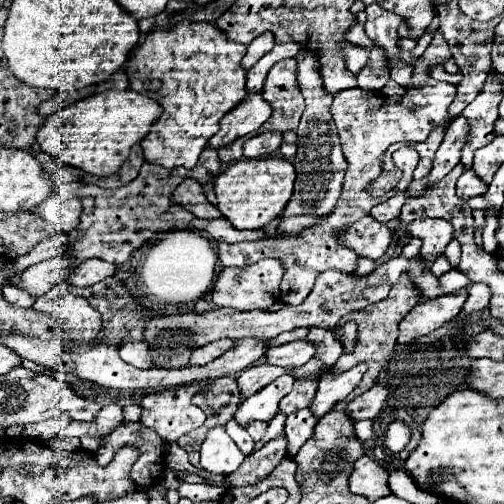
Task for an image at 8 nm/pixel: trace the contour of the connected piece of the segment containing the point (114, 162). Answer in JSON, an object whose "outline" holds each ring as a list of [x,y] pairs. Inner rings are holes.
{"outline":[[[110,89],[76,101],[46,117],[36,139],[44,153],[56,157],[64,165],[82,169],[96,177],[110,177],[124,165],[130,155],[130,147],[134,147],[148,135],[150,125],[160,115],[162,107],[156,99],[132,89]]]}

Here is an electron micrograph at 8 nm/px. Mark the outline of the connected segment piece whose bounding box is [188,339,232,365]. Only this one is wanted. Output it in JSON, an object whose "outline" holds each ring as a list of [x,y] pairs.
{"outline":[[[232,339],[212,341],[212,343],[204,345],[204,347],[198,347],[198,349],[192,353],[188,365],[206,365],[206,363],[210,363],[212,359],[216,359],[218,355],[222,355],[224,351],[228,351],[230,347],[232,347]]]}

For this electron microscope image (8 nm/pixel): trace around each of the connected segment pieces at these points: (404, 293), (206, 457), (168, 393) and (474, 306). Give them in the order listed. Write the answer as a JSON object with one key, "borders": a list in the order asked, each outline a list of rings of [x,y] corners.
{"borders":[[[[404,273],[404,275],[400,277],[400,281],[390,289],[388,299],[370,305],[366,311],[350,313],[350,315],[346,315],[344,319],[340,319],[342,325],[354,321],[354,323],[358,325],[358,335],[356,335],[356,347],[354,347],[354,351],[350,351],[350,353],[344,351],[344,353],[338,357],[338,361],[332,365],[332,373],[348,371],[348,369],[352,369],[356,363],[366,363],[366,365],[368,365],[368,371],[366,371],[362,383],[352,391],[352,399],[354,399],[356,395],[364,393],[366,389],[370,389],[370,387],[376,383],[376,379],[378,379],[378,375],[380,375],[380,369],[388,363],[390,353],[394,351],[396,337],[398,337],[398,323],[408,315],[408,311],[410,311],[418,301],[420,301],[420,295],[418,295],[418,291],[412,287],[408,275]]],[[[214,427],[208,431],[206,441],[200,449],[200,463],[212,475],[230,475],[244,461],[244,453],[228,437],[224,427]]],[[[194,383],[194,385],[184,385],[184,387],[174,387],[174,389],[150,393],[140,401],[140,407],[142,407],[140,421],[148,427],[154,427],[164,441],[176,441],[181,436],[199,428],[205,422],[205,413],[199,407],[194,406],[190,399],[206,389],[208,389],[208,383]]],[[[472,283],[470,285],[470,295],[468,295],[468,301],[464,303],[464,309],[460,313],[460,319],[464,315],[470,315],[470,313],[476,313],[476,311],[482,311],[488,303],[490,303],[490,291],[488,291],[488,285],[484,283]]]]}

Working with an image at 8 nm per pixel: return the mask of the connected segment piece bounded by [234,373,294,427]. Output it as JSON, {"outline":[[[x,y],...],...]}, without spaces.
{"outline":[[[290,373],[278,377],[276,381],[272,381],[270,385],[266,385],[264,389],[260,389],[258,393],[246,399],[242,407],[236,411],[234,421],[240,427],[246,427],[252,421],[268,423],[278,413],[278,403],[292,389],[292,383],[294,383],[294,377]]]}

